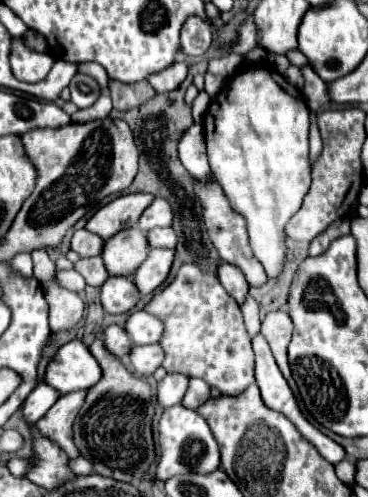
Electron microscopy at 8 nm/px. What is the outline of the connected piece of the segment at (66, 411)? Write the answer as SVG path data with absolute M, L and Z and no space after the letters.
M86 391L62 395L58 403L36 423L38 431L42 431L46 439L54 439L54 443L58 443L58 447L62 447L62 451L66 451L70 459L80 455L72 441L72 423L74 423L78 409L84 403L84 397L86 397Z

